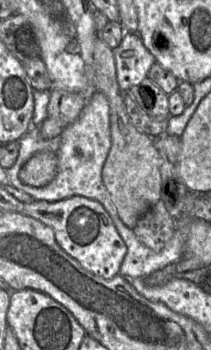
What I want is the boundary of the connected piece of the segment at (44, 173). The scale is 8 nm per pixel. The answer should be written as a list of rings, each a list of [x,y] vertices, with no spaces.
[[[51,151],[35,153],[21,167],[19,179],[33,187],[43,187],[49,184],[56,176],[58,168],[57,154]]]

